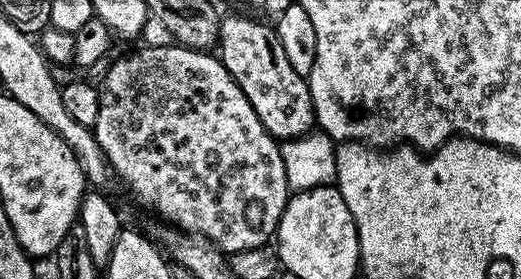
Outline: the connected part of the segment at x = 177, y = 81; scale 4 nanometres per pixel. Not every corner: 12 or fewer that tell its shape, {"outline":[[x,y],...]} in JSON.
{"outline":[[220,56],[119,58],[92,131],[226,255],[274,240],[277,138]]}

